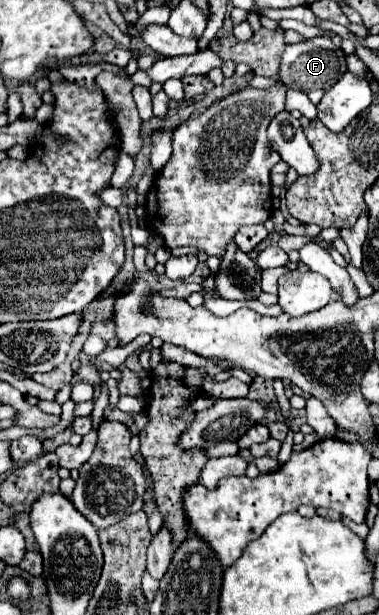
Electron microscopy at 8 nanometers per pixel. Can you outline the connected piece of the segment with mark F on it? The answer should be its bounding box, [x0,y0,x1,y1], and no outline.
[274,35,346,105]

